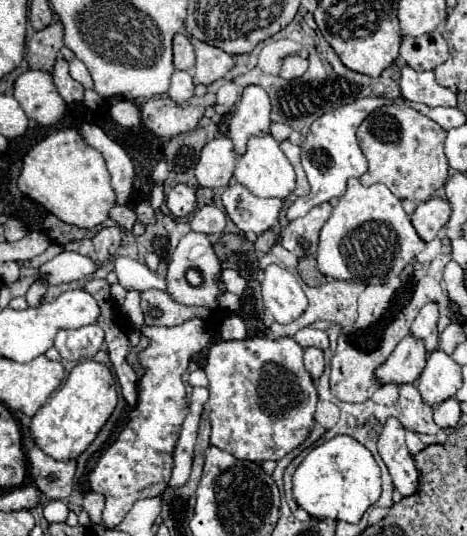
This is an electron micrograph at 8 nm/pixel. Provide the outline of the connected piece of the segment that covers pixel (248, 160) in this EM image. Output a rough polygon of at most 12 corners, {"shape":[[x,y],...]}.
{"shape":[[270,134],[252,136],[234,176],[254,196],[292,196],[296,174]]}

